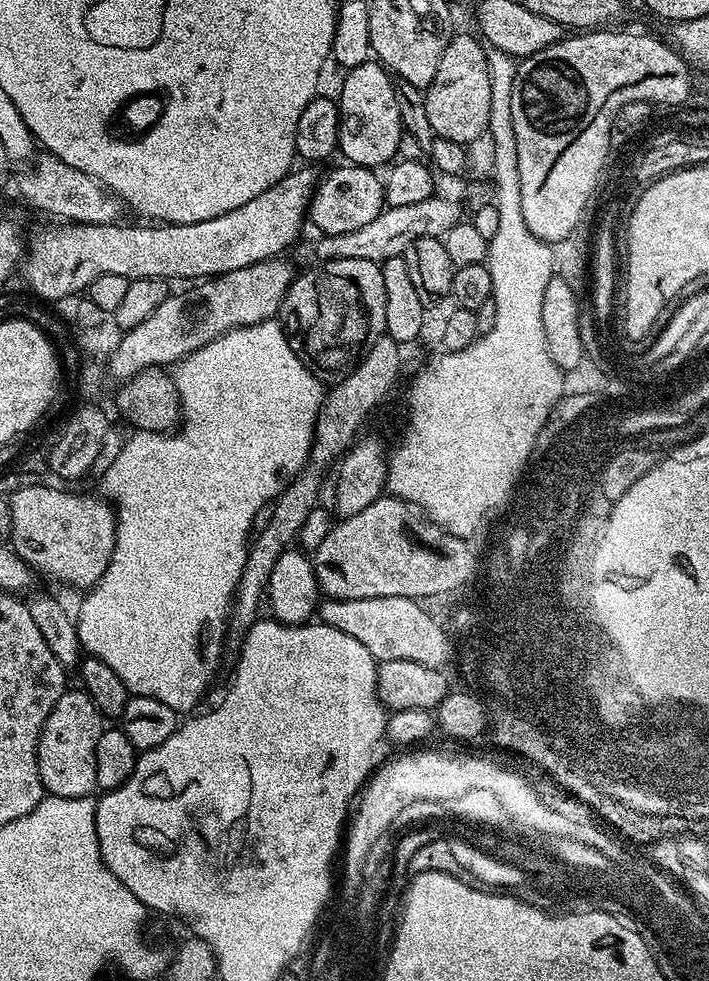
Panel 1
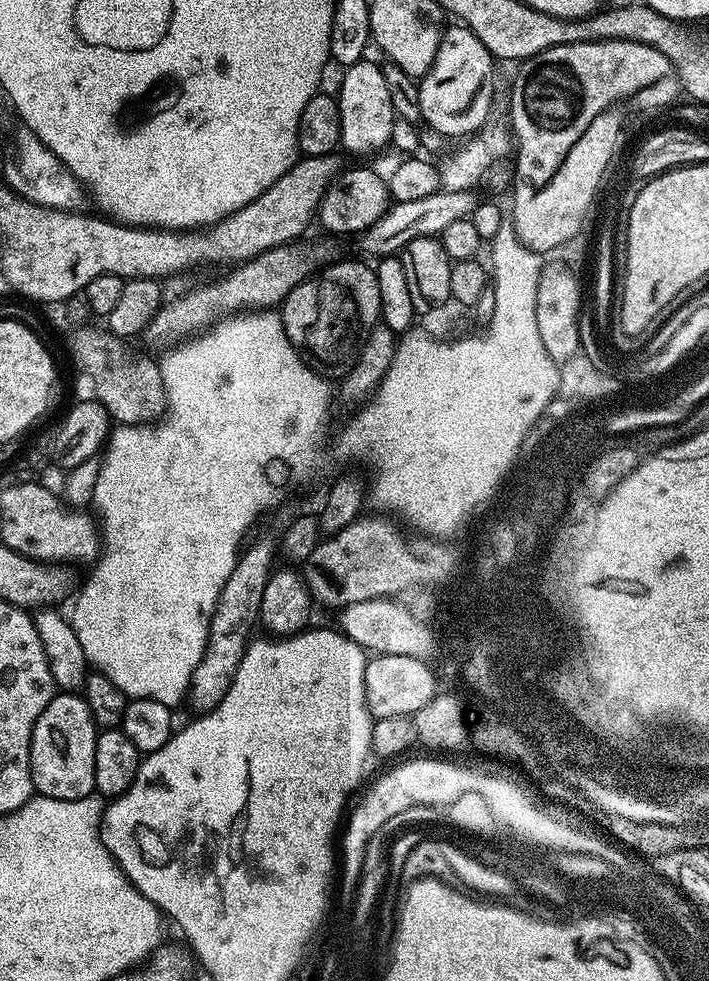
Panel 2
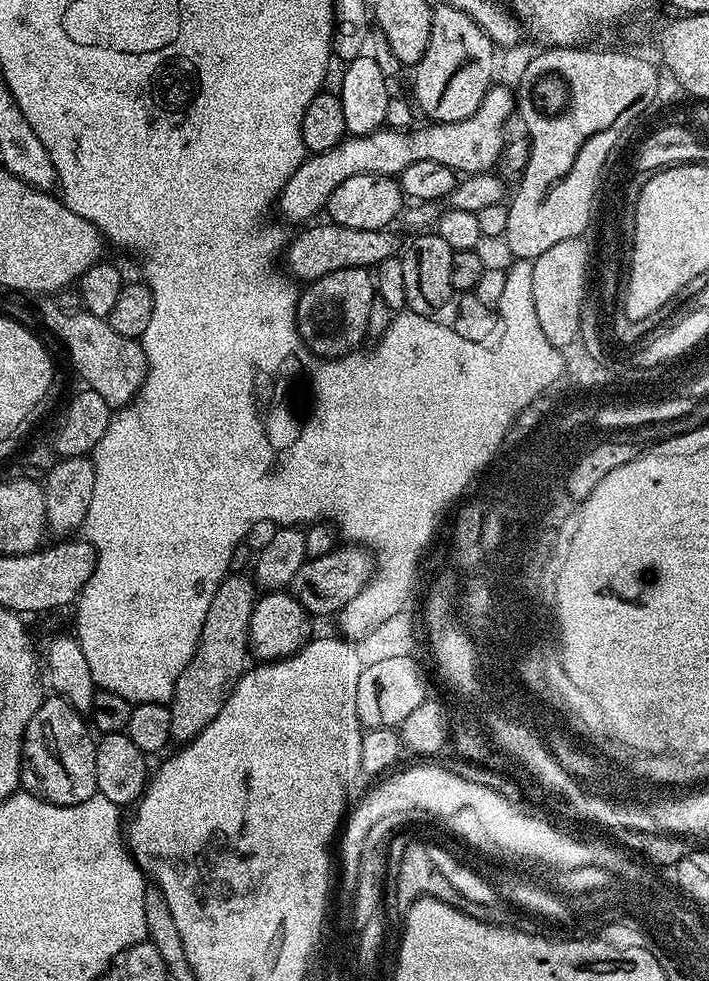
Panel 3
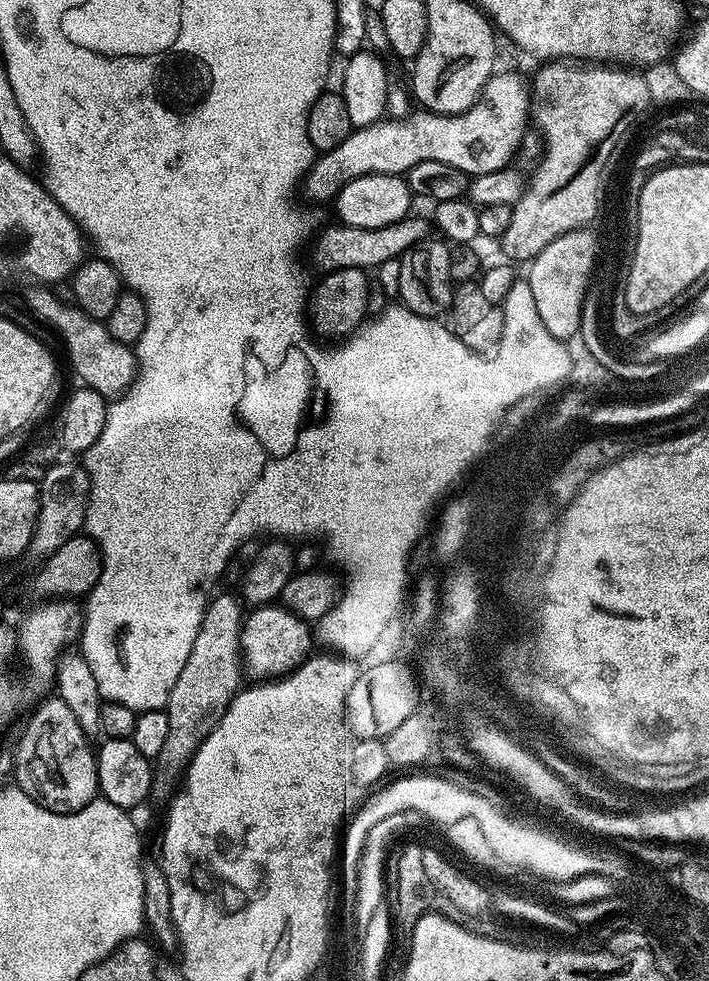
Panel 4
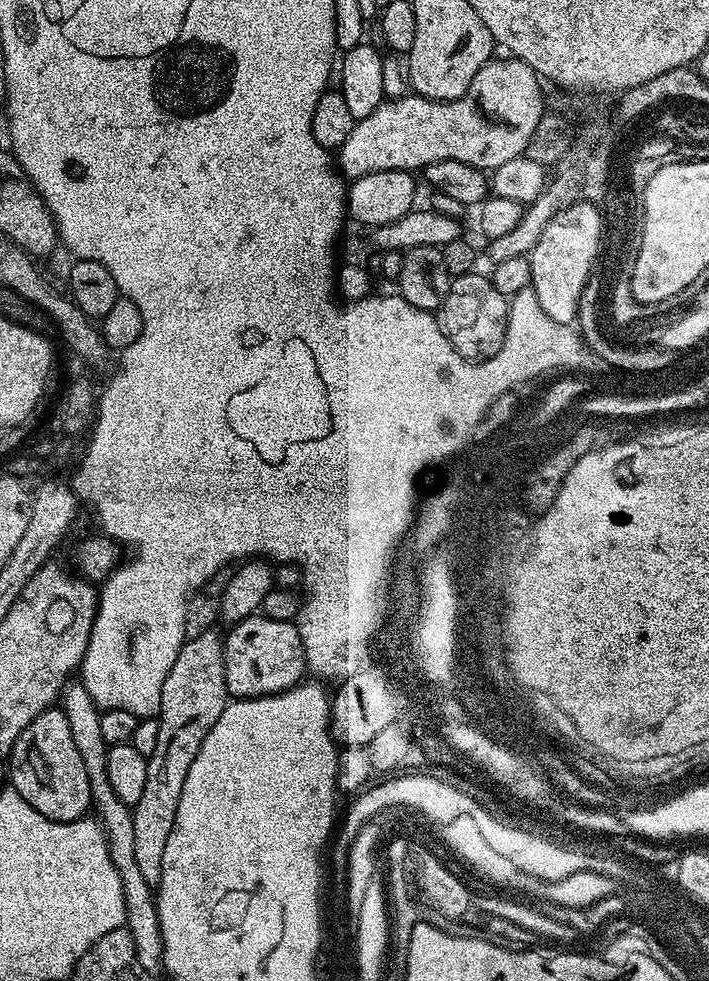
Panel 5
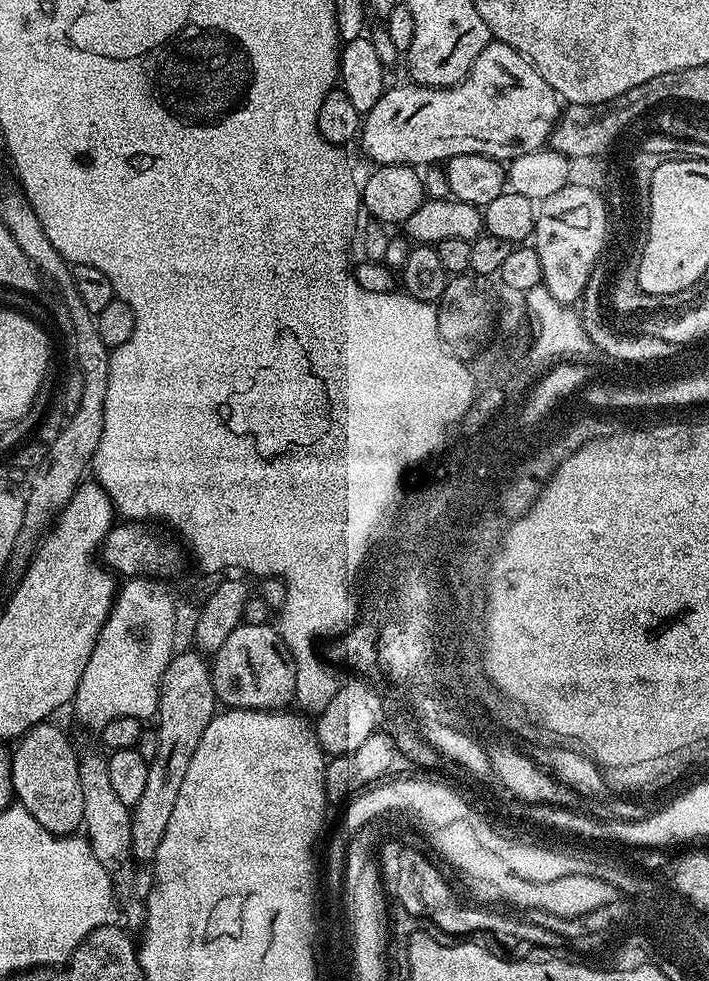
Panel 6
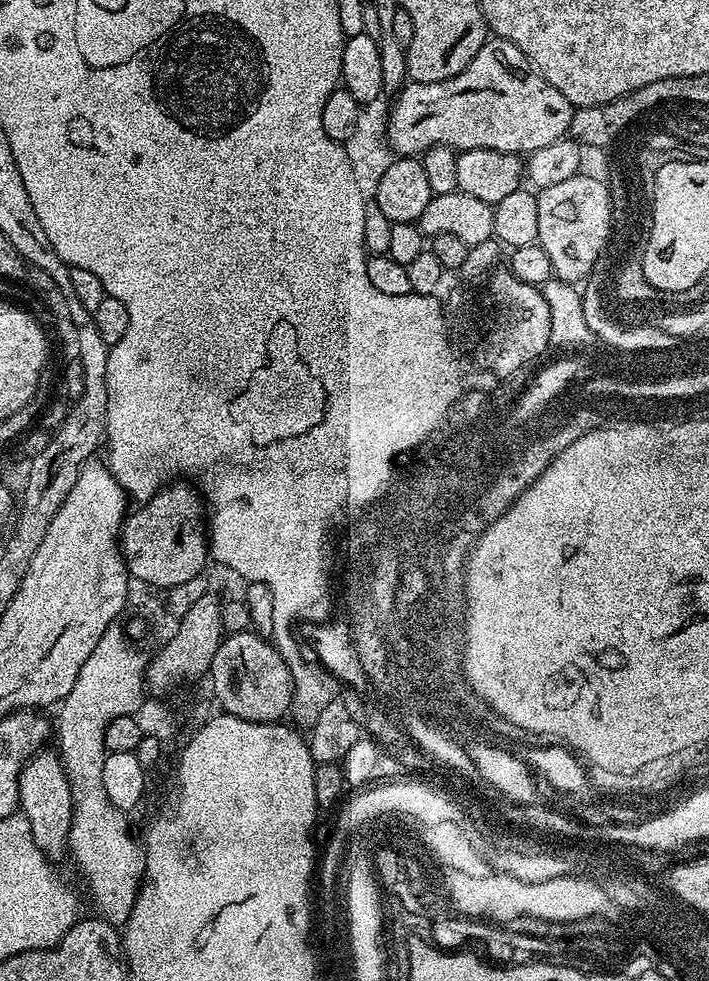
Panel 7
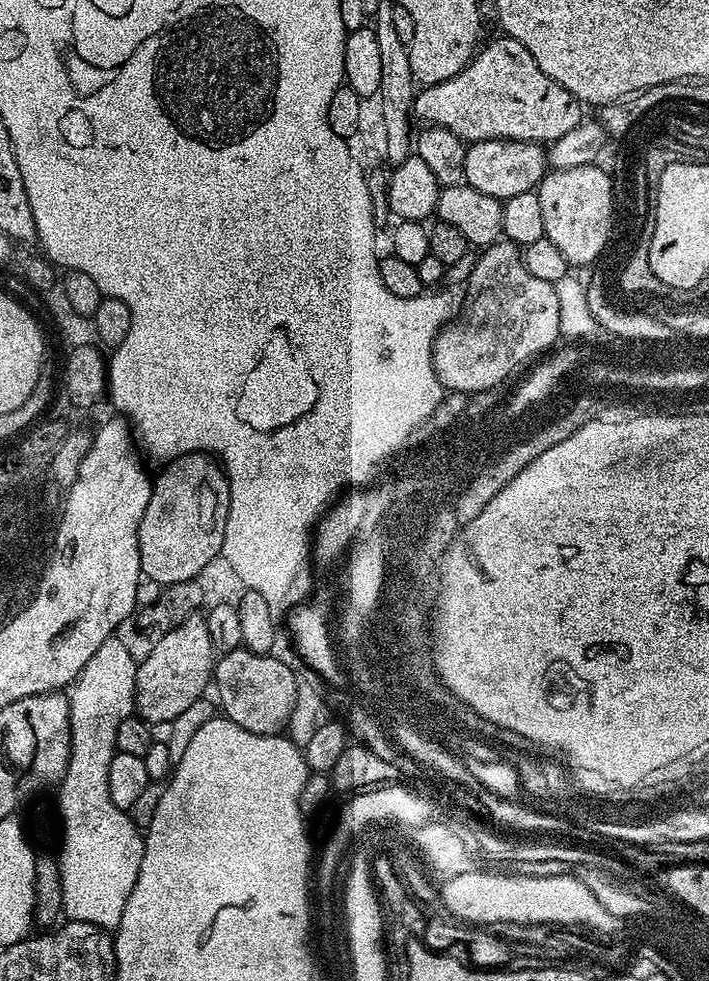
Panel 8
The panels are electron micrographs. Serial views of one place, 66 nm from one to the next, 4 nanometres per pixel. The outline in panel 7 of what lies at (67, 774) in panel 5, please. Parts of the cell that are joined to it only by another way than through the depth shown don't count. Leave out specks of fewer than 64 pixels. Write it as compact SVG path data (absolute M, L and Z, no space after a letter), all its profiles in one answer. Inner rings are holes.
M44 750L33 756L20 772L20 803L18 808L30 822L30 834L34 834L34 842L38 846L38 850L42 850L49 860L56 862L59 861L58 858L63 852L65 855L68 848L68 835L72 829L72 815L76 804L72 800L72 791L64 763L60 761L60 757L55 751L48 751Z

